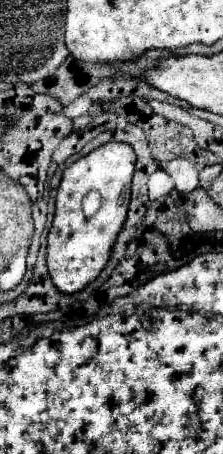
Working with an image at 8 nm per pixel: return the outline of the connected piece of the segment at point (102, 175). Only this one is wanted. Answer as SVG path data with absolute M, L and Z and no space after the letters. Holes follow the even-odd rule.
M107 142L65 168L57 188L53 226L47 236L47 268L53 284L61 292L79 292L105 268L113 242L127 216L133 172L135 152L125 142ZM89 190L97 190L101 194L101 208L95 216L85 218L81 210L81 198Z

